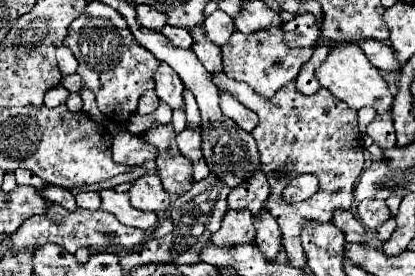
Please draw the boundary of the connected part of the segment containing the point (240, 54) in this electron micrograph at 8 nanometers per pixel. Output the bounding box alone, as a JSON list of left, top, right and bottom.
[222,27,314,97]

